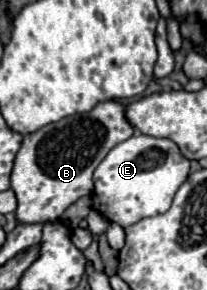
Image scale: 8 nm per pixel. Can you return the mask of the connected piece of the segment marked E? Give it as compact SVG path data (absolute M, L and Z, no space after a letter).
M133 135L115 145L97 165L93 175L93 209L101 211L101 215L113 223L119 223L121 227L133 225L139 219L165 213L171 207L177 189L187 181L187 175L189 159L171 139Z

